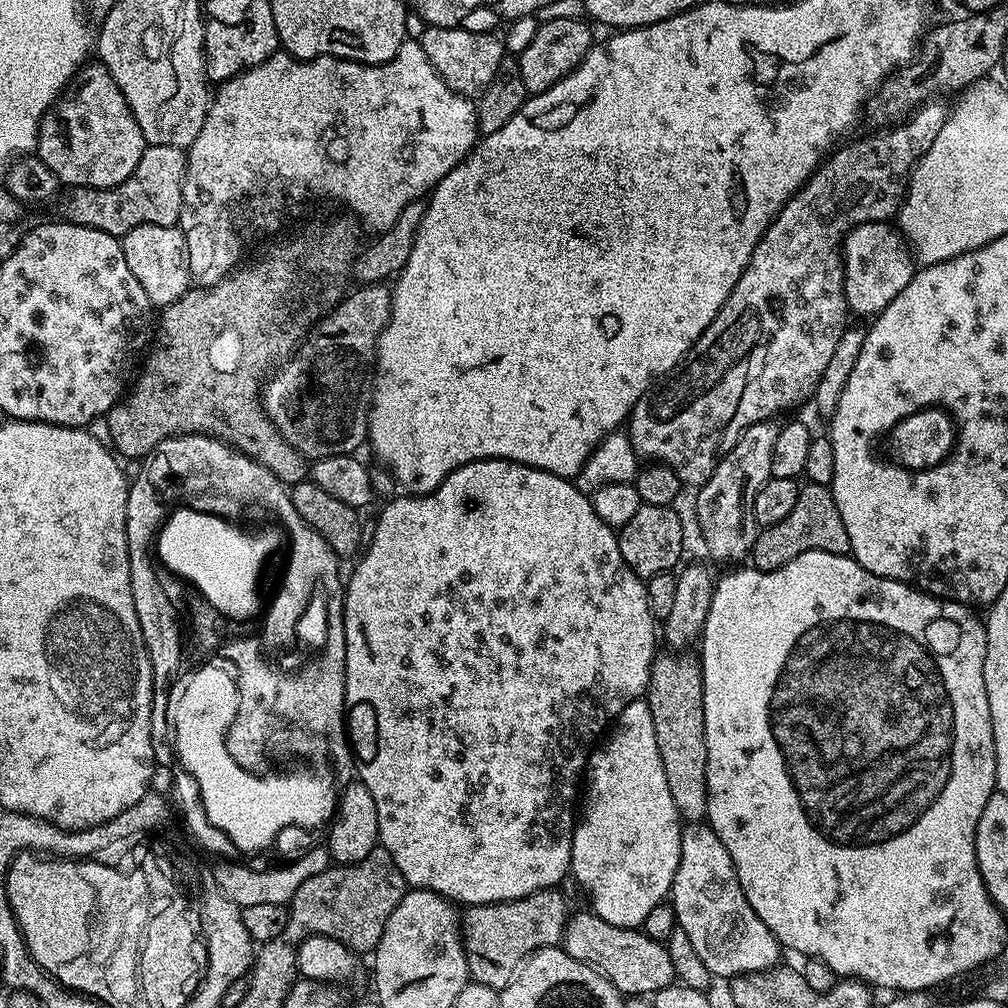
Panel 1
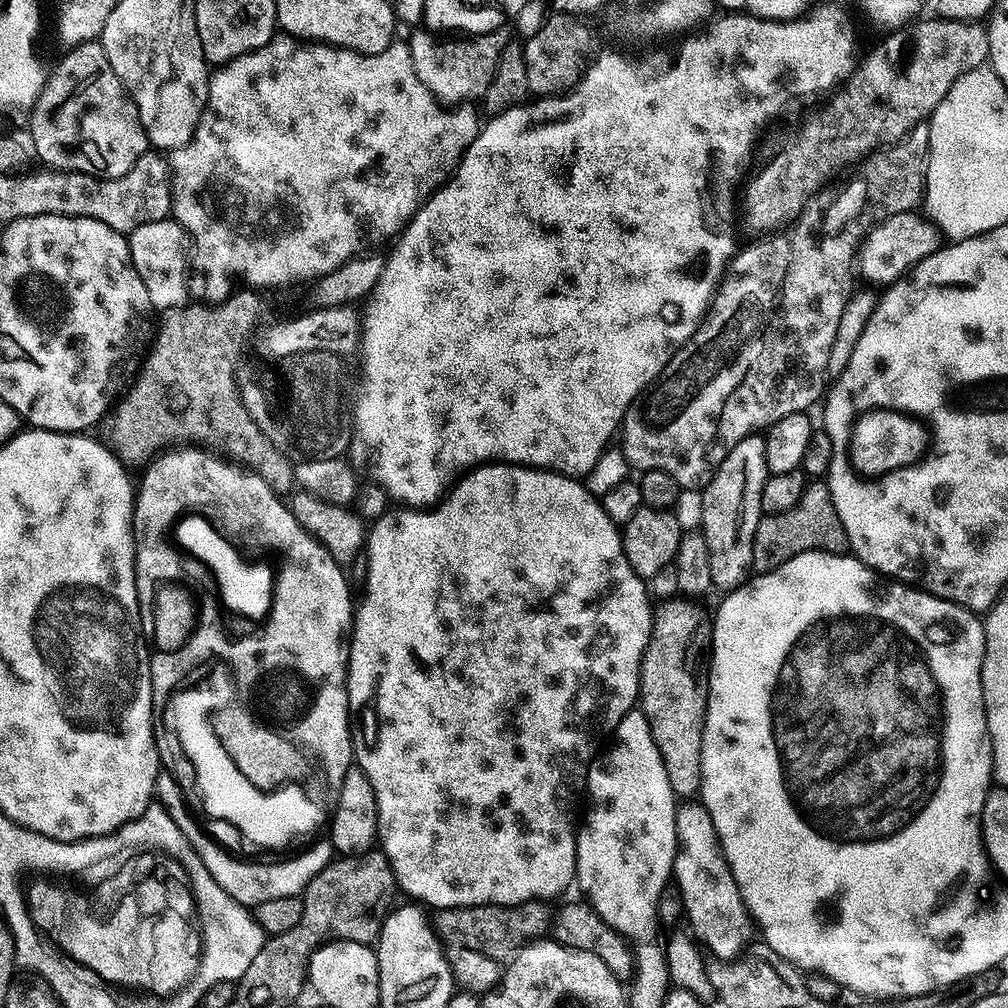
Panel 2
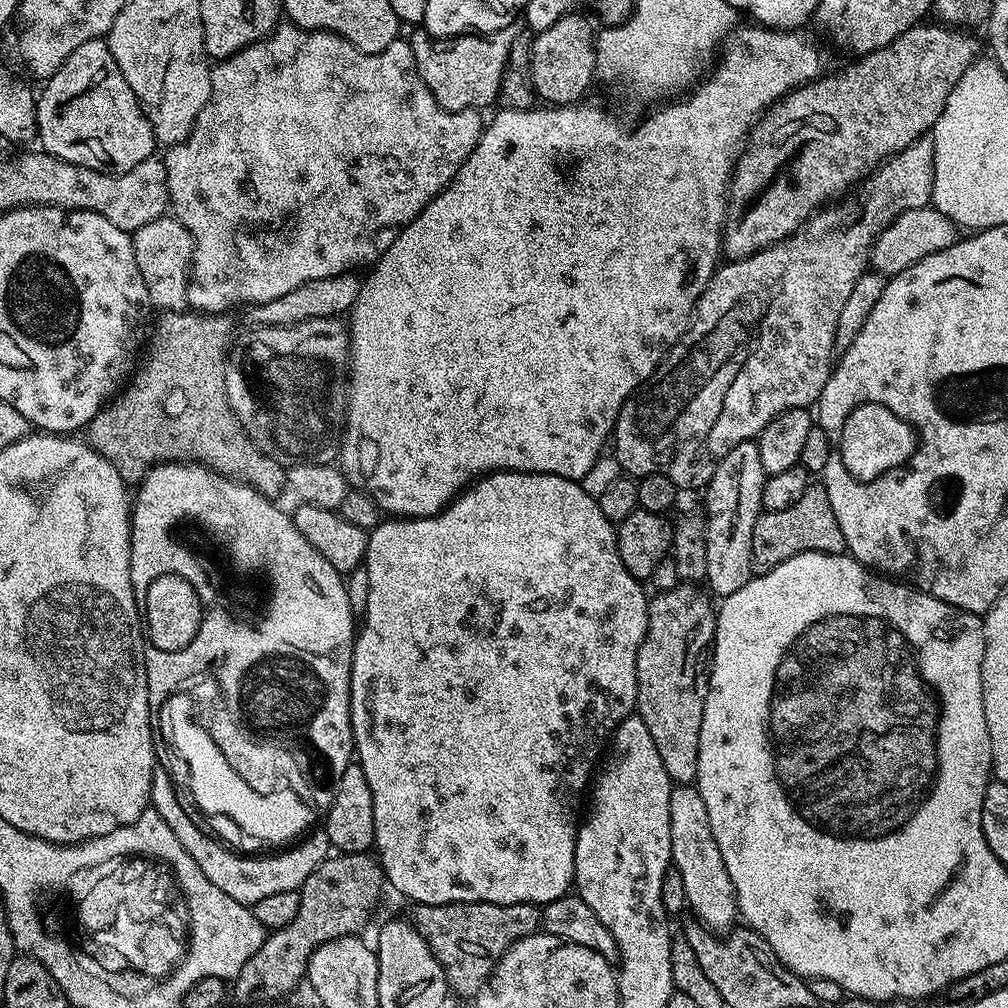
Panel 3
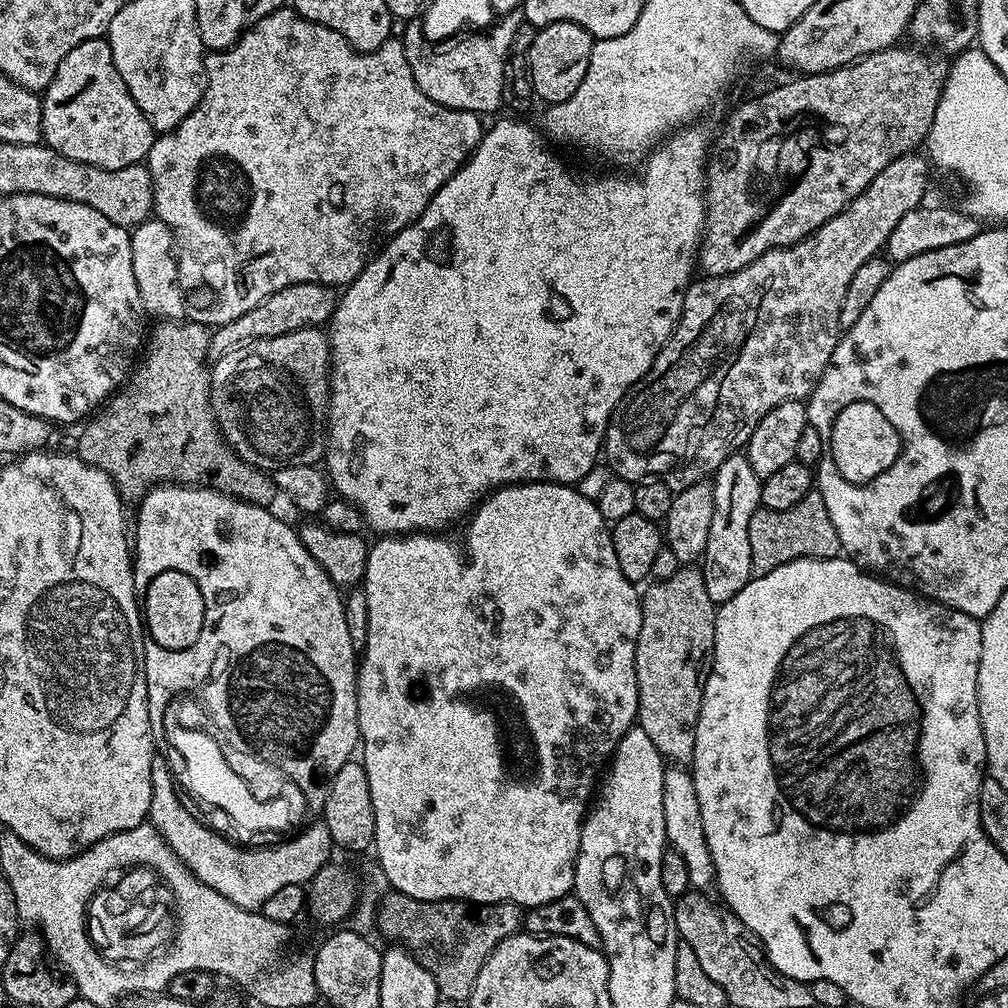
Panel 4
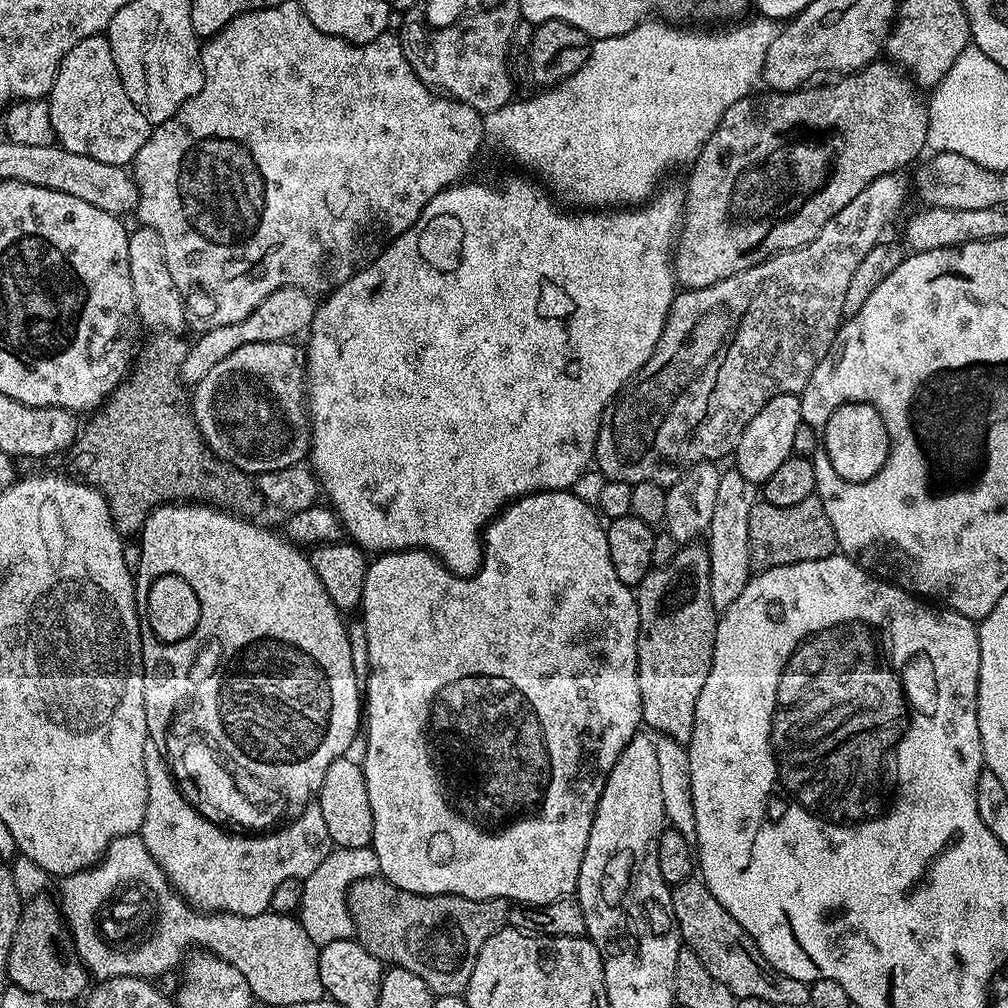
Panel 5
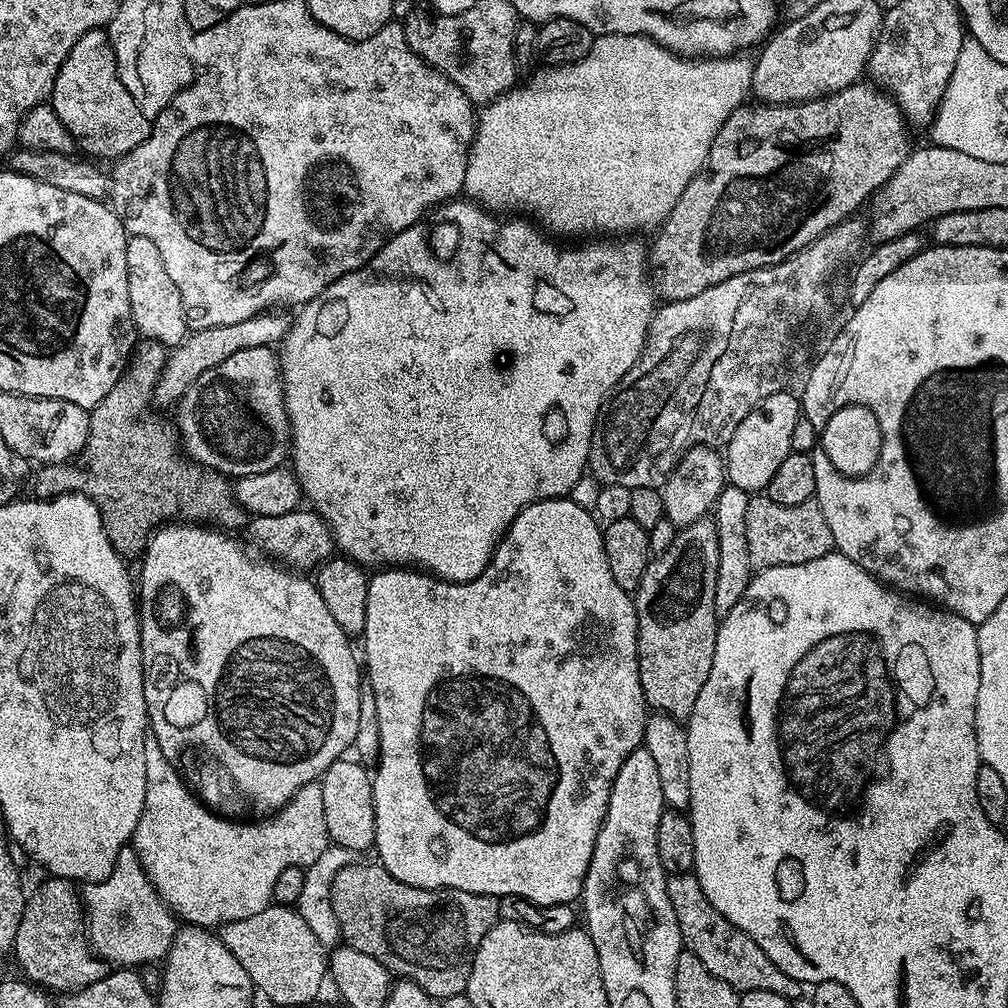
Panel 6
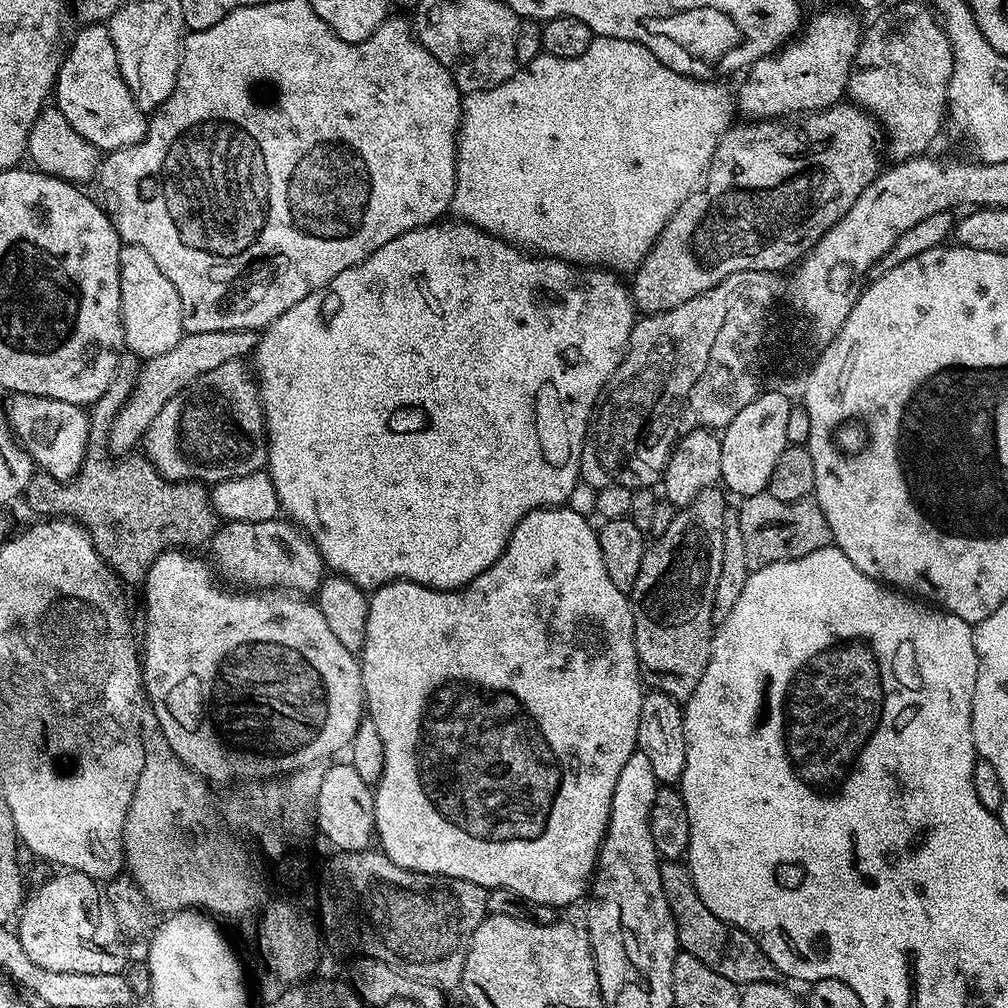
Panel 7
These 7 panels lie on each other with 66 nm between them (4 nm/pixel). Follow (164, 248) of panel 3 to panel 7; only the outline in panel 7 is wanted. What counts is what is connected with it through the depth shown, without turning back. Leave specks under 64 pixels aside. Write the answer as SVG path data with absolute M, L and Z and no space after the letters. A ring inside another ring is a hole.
M124 244L120 249L120 313L124 323L124 342L131 355L147 358L166 354L166 350L174 350L178 342L185 336L184 303L180 301L178 290L162 270L158 270L158 262L150 258L150 253L140 244Z

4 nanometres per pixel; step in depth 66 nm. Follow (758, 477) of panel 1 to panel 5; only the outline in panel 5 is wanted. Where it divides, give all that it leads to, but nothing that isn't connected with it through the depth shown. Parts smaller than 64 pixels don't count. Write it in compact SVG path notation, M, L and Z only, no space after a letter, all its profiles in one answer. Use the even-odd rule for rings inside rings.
M724 470L718 482L718 498L714 505L714 518L706 533L706 547L710 558L710 602L723 610L746 590L754 573L750 566L750 510L758 503L757 489L742 474Z

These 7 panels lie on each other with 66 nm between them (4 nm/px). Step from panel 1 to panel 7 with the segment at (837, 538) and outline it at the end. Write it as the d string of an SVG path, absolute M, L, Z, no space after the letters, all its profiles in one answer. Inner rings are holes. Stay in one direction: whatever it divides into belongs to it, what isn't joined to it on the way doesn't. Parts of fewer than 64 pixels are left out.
M767 490L745 496L739 501L738 519L742 530L742 542L746 542L746 558L749 569L765 568L774 562L797 560L806 554L832 544L832 531L815 499L798 502L782 502L771 496Z

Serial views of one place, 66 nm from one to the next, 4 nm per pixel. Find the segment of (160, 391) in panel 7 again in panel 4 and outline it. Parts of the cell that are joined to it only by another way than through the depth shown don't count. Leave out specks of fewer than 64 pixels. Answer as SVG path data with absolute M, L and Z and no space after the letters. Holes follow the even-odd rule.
M298 282L270 294L254 310L242 314L242 318L234 318L234 322L219 325L211 333L208 345L208 359L215 362L221 360L231 348L237 344L245 344L248 340L258 338L278 338L282 334L290 334L294 330L324 326L329 323L336 309L338 292L335 287L314 282Z

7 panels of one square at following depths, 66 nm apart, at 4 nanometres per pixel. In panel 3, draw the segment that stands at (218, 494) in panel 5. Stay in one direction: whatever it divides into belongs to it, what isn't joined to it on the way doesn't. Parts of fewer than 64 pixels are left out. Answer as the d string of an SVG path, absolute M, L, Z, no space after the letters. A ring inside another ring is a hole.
M195 310L161 315L157 324L155 321L154 331L150 336L150 348L152 344L153 352L149 354L148 361L139 365L127 387L115 399L105 404L100 413L88 423L87 443L92 445L92 449L99 456L106 458L116 467L125 485L139 485L158 464L202 462L213 472L221 472L233 480L249 484L263 496L280 498L276 496L286 492L285 465L280 465L283 463L275 455L259 448L249 438L248 431L242 426L228 401L224 370L226 357L230 352L228 343L232 340L230 317L228 314L205 314Z

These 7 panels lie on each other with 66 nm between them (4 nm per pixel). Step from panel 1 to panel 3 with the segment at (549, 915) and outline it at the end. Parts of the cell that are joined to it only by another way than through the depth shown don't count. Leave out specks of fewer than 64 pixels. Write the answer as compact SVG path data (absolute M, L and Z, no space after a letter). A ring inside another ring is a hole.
M416 904L413 907L411 923L422 934L424 941L430 946L434 958L444 968L444 976L448 987L460 996L475 997L484 987L496 963L517 944L523 936L531 936L541 927L542 912L534 904Z

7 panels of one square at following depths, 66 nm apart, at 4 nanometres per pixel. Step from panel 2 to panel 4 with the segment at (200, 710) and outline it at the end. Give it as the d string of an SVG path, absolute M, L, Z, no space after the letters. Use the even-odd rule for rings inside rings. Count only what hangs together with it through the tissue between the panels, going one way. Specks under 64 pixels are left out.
M171 728L166 733L166 739L172 743L174 751L180 755L184 763L184 784L204 804L225 812L234 823L248 832L280 832L292 820L292 812L288 809L288 800L259 801L250 794L246 782L230 768L218 742L207 732Z

